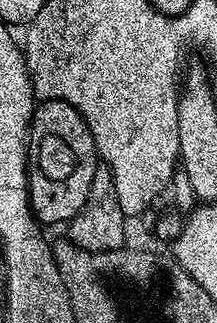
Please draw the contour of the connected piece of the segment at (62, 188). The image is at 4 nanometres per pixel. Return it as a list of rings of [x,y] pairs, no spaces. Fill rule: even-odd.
[[[40,101],[32,110],[32,125],[28,128],[28,198],[32,214],[41,226],[60,225],[72,220],[86,203],[90,179],[98,164],[96,144],[90,127],[82,115],[65,101]]]

